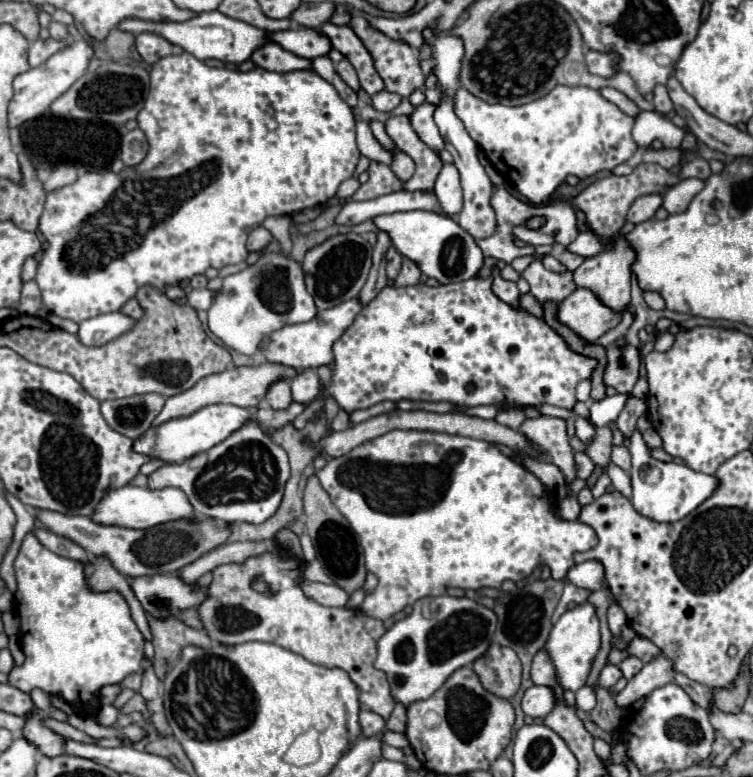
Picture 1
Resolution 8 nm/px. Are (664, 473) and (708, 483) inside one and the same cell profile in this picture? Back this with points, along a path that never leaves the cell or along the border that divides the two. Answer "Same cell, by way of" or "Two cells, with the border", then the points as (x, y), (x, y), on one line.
Same cell, by way of (673, 469)

